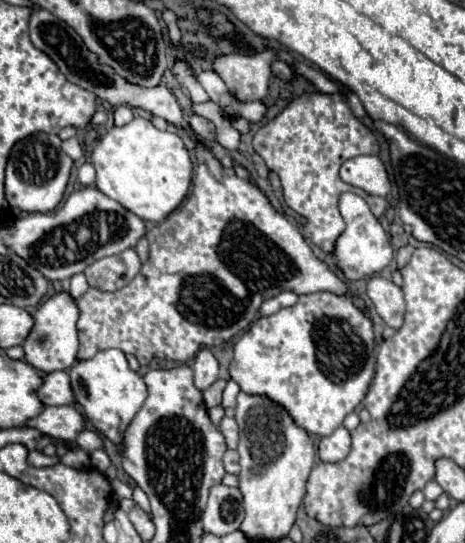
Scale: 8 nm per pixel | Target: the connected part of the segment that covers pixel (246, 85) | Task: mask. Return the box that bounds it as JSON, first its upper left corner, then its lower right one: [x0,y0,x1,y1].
[214,48,276,102]

